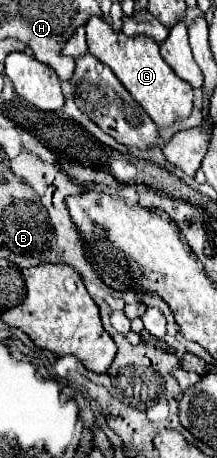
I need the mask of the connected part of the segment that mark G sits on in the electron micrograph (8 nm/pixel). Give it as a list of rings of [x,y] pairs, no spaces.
[[[91,16],[85,24],[87,30],[87,46],[89,54],[107,64],[119,82],[127,88],[127,92],[141,104],[141,108],[151,116],[151,120],[159,128],[171,126],[175,120],[187,118],[193,110],[193,88],[179,80],[175,72],[165,64],[159,54],[159,44],[149,36],[129,38],[123,32],[113,32],[111,26],[99,18]]]

